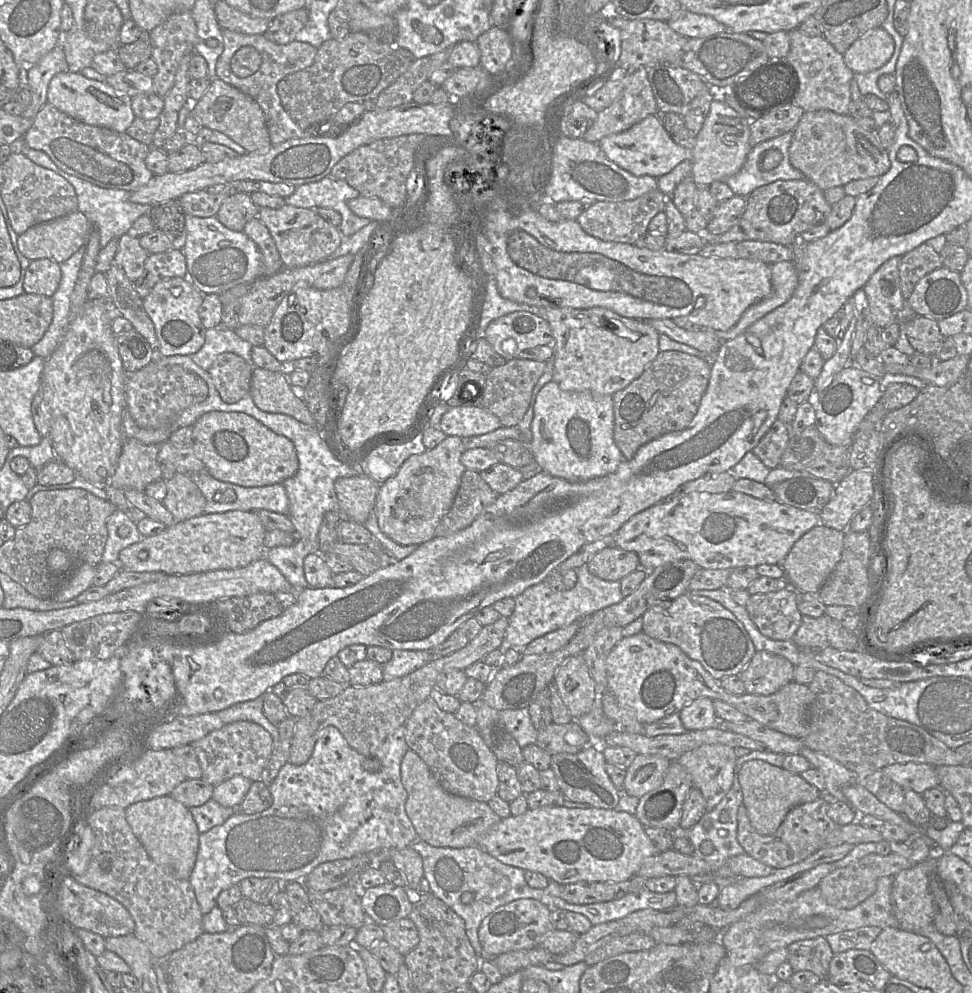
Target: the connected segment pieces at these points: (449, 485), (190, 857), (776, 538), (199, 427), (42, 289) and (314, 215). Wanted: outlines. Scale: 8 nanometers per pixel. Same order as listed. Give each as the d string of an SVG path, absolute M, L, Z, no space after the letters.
M447 436L435 448L427 449L421 454L411 455L394 476L380 484L375 512L378 526L387 537L400 545L421 545L435 537L436 529L441 520L453 505L462 475L466 470L461 462L464 451L461 437Z
M171 795L160 796L131 804L125 809L126 820L150 858L177 879L190 879L197 852L199 836L191 811Z
M729 491L726 493L708 493L708 492L691 492L682 496L674 496L659 502L635 515L625 522L614 535L614 545L626 550L633 551L638 555L640 567L639 569L653 570L661 565L679 560L691 560L698 564L703 569L733 569L736 567L757 567L762 564L779 565L782 567L782 562L795 544L807 531L817 526L820 523L820 516L817 512L802 510L782 504L778 501L764 501L754 498L750 495Z
M211 411L202 415L192 429L196 456L209 474L220 481L261 487L282 484L298 471L299 461L293 442L245 413Z
M50 259L32 260L25 272L25 293L52 297L61 281L60 265Z
M285 204L279 209L259 208L258 218L269 230L281 256L284 269L292 270L329 259L340 246L343 234L314 209Z

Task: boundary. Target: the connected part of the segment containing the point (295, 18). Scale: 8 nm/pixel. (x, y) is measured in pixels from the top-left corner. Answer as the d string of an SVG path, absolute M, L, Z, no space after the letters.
M306 7L285 13L272 19L263 35L277 44L288 44L295 40L296 34L306 25L308 19Z

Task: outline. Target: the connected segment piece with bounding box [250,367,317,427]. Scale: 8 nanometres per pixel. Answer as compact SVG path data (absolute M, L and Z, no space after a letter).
M254 367L250 395L255 405L264 412L289 415L301 423L317 427L305 402L294 394L284 373Z

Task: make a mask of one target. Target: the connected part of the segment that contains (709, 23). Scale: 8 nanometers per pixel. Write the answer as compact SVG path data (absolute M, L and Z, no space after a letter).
M683 7L673 14L667 24L687 38L709 37L728 29L711 16L693 13Z

